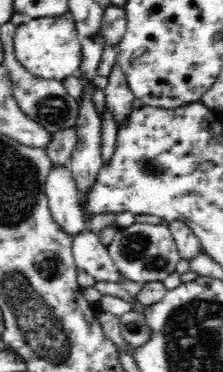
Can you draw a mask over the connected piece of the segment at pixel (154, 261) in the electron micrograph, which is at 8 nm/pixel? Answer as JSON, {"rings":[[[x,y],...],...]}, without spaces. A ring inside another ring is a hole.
{"rings":[[[134,223],[129,227],[118,228],[107,250],[125,279],[144,284],[155,280],[164,281],[171,272],[175,272],[180,260],[173,235],[169,227],[162,224]]]}

